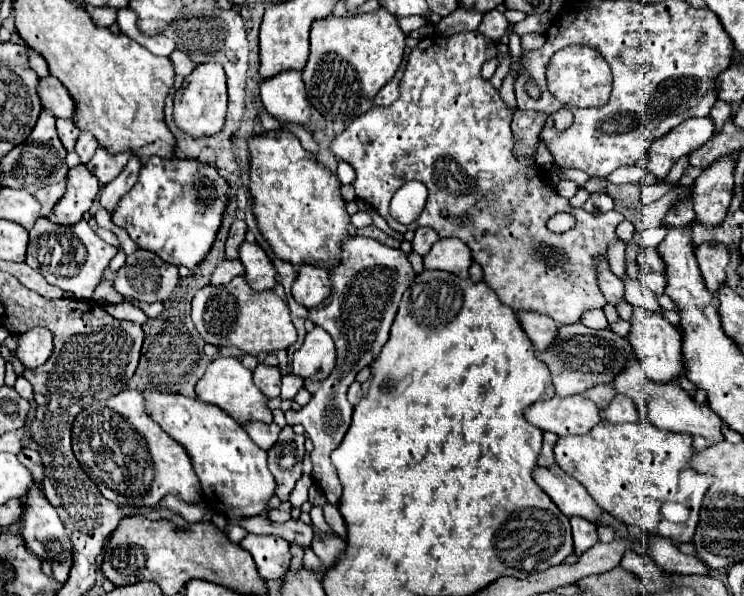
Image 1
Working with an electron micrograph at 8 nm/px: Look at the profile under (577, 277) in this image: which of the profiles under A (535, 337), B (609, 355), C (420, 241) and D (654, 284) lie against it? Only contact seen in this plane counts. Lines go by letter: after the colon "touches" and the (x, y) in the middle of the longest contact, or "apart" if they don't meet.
A: touches (540, 313)
B: touches (570, 323)
C: touches (429, 227)
D: apart

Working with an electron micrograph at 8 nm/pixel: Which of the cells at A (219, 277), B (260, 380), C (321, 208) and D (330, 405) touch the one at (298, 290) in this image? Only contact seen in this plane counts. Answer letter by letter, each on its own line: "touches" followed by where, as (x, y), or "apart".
A: apart
B: apart
C: touches (314, 265)
D: touches (329, 292)

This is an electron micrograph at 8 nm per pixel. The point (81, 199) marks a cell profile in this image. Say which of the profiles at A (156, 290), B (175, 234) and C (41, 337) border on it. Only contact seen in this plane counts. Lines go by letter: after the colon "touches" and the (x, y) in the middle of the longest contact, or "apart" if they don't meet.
A: apart
B: apart
C: apart

